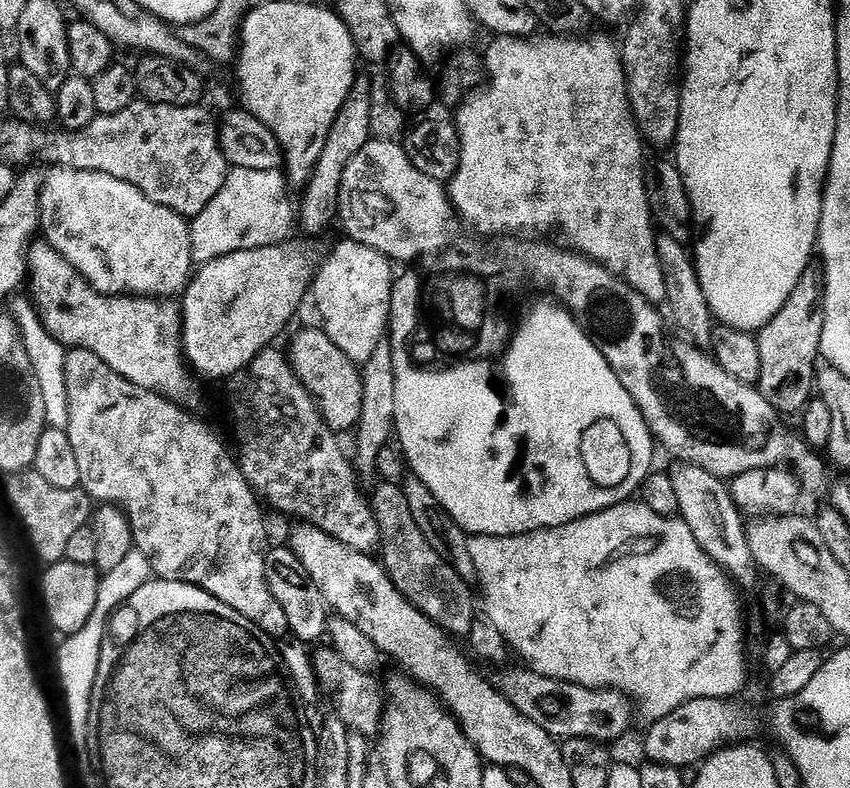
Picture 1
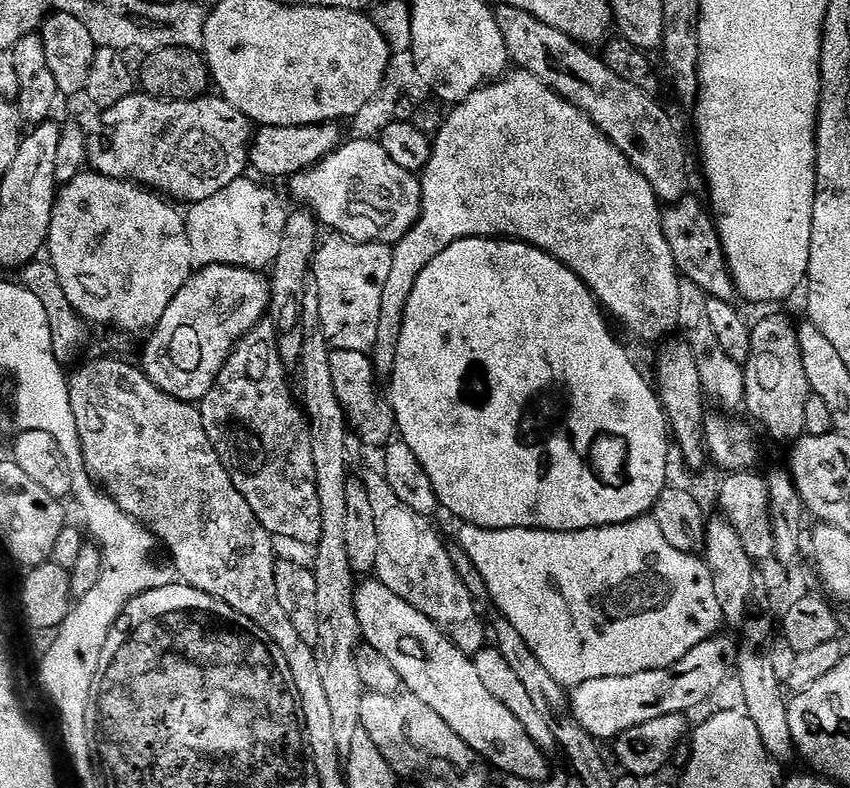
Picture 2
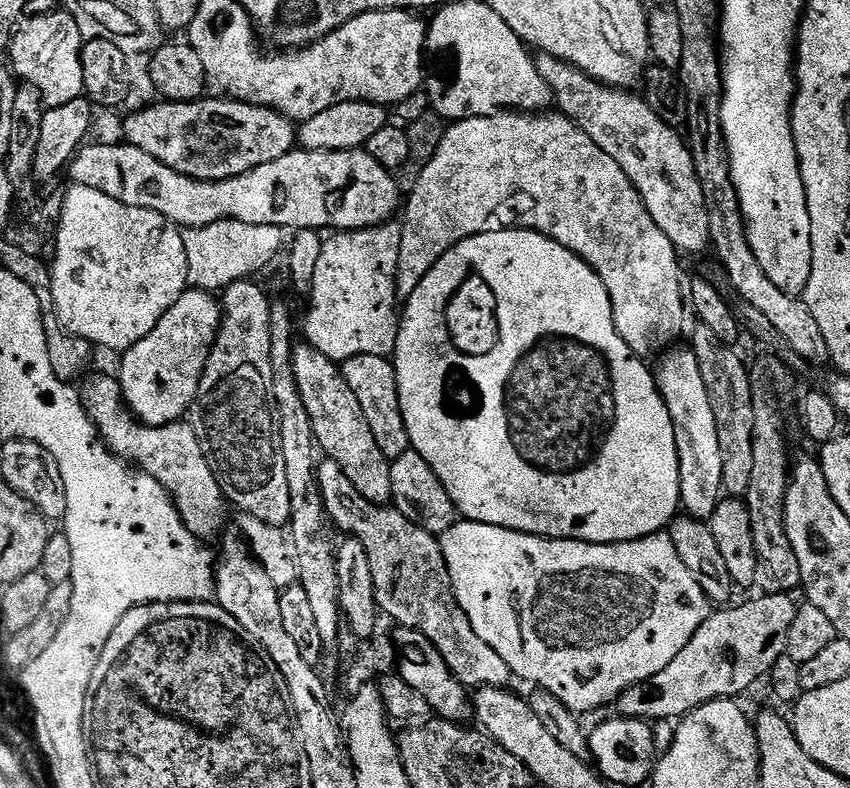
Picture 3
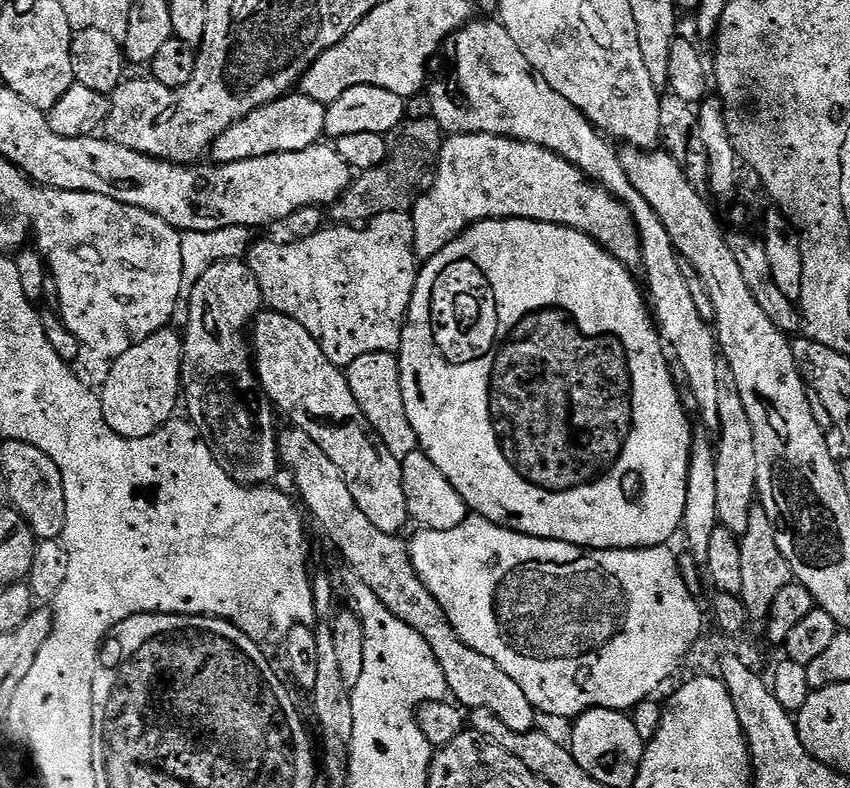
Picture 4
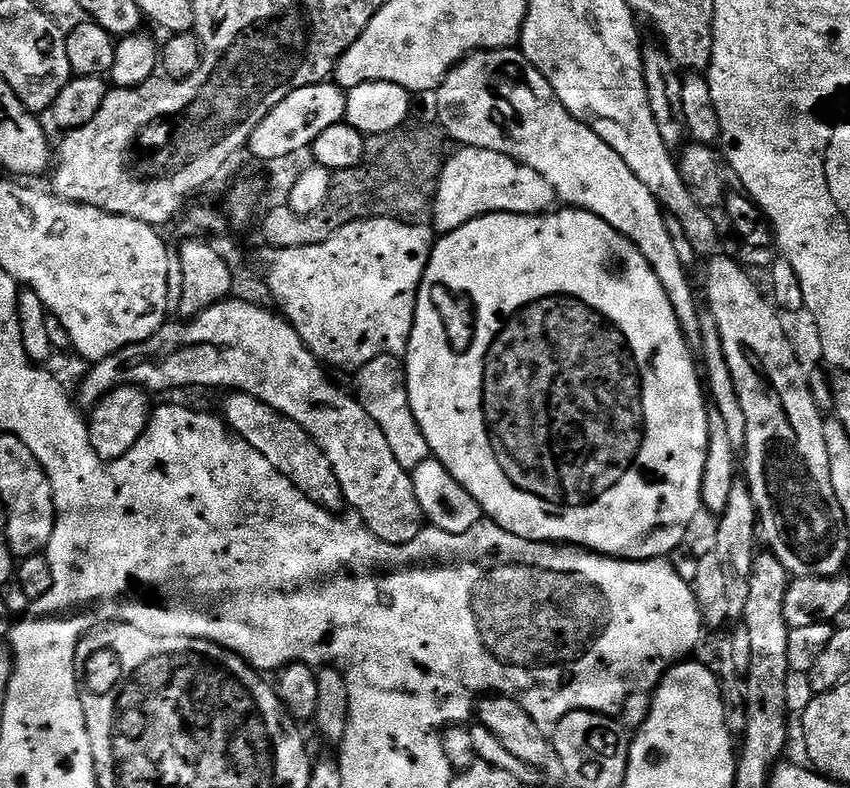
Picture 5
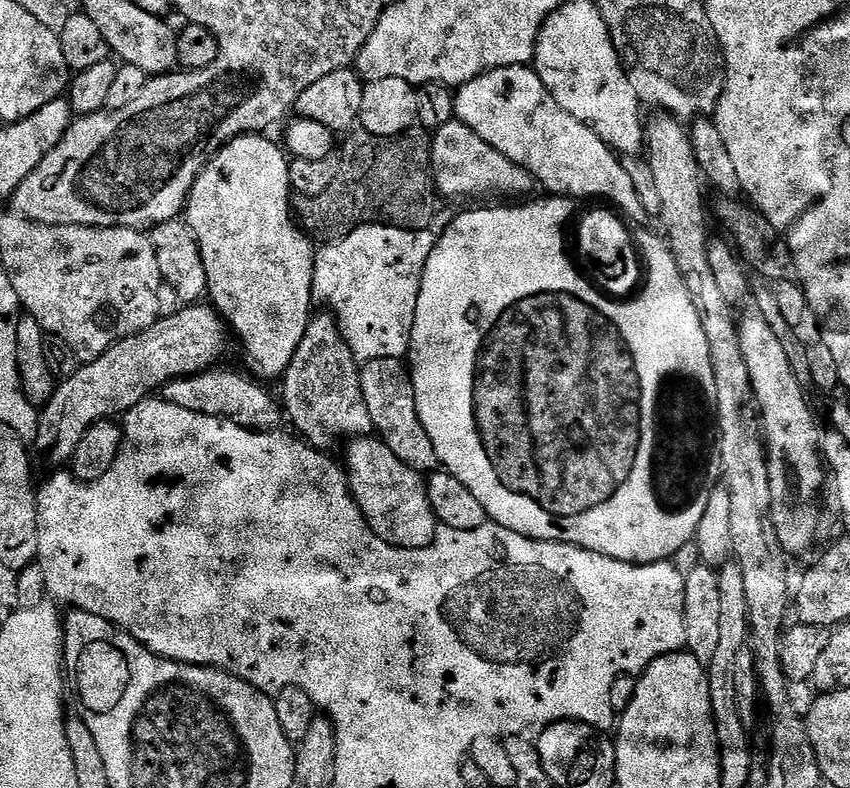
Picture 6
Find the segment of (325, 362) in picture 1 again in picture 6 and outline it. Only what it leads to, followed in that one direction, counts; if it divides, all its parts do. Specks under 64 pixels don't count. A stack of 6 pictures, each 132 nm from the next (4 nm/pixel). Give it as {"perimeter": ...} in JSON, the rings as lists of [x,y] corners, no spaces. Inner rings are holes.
{"perimeter":[[[403,359],[369,360],[361,367],[360,381],[362,382],[362,394],[366,398],[366,406],[370,410],[372,426],[378,433],[379,439],[388,444],[399,460],[414,471],[421,474],[431,474],[437,471],[441,467],[441,462],[434,450],[434,442],[430,442],[418,418],[409,365]]]}

